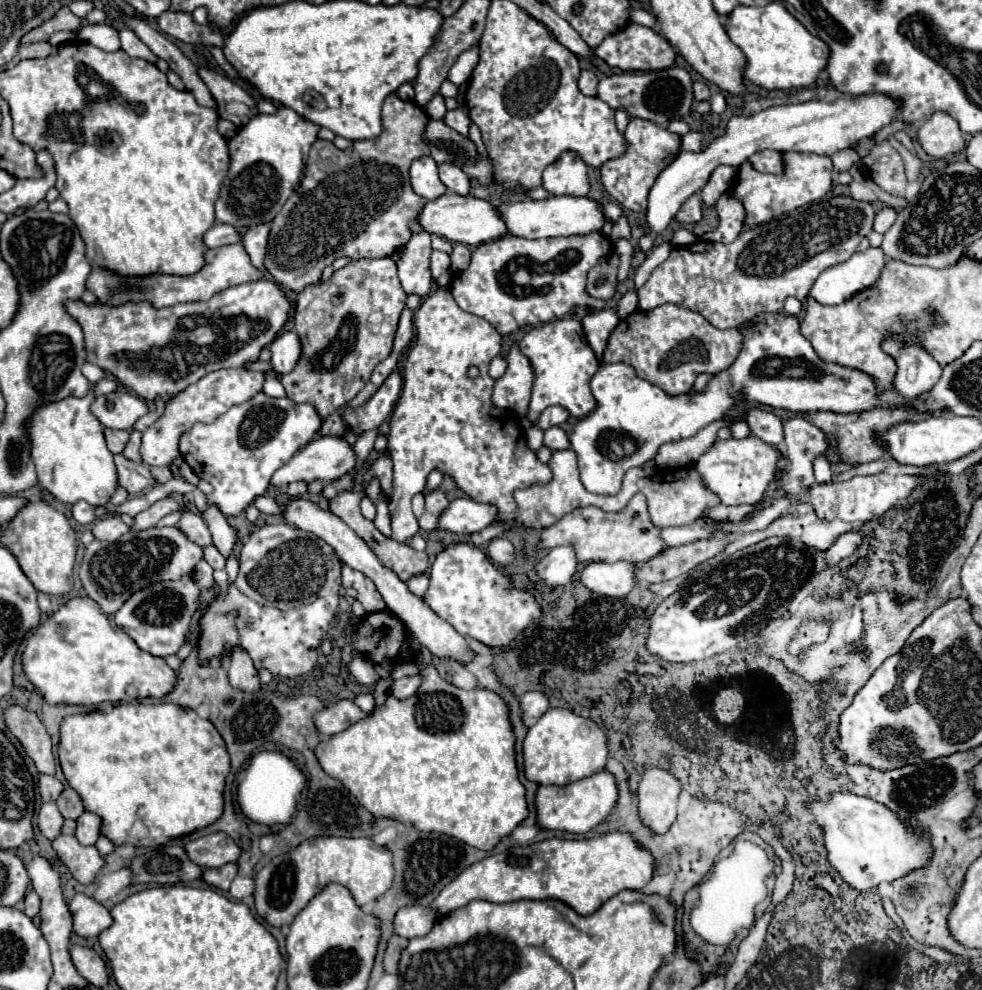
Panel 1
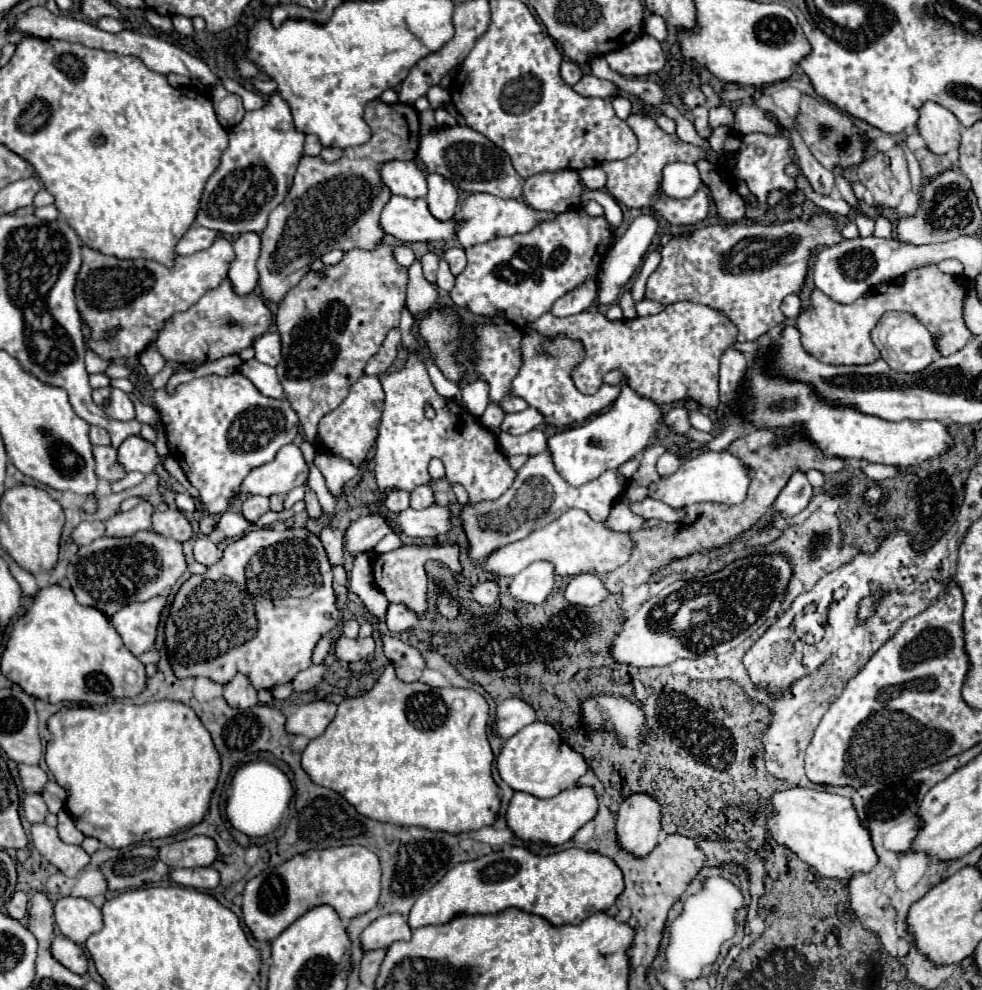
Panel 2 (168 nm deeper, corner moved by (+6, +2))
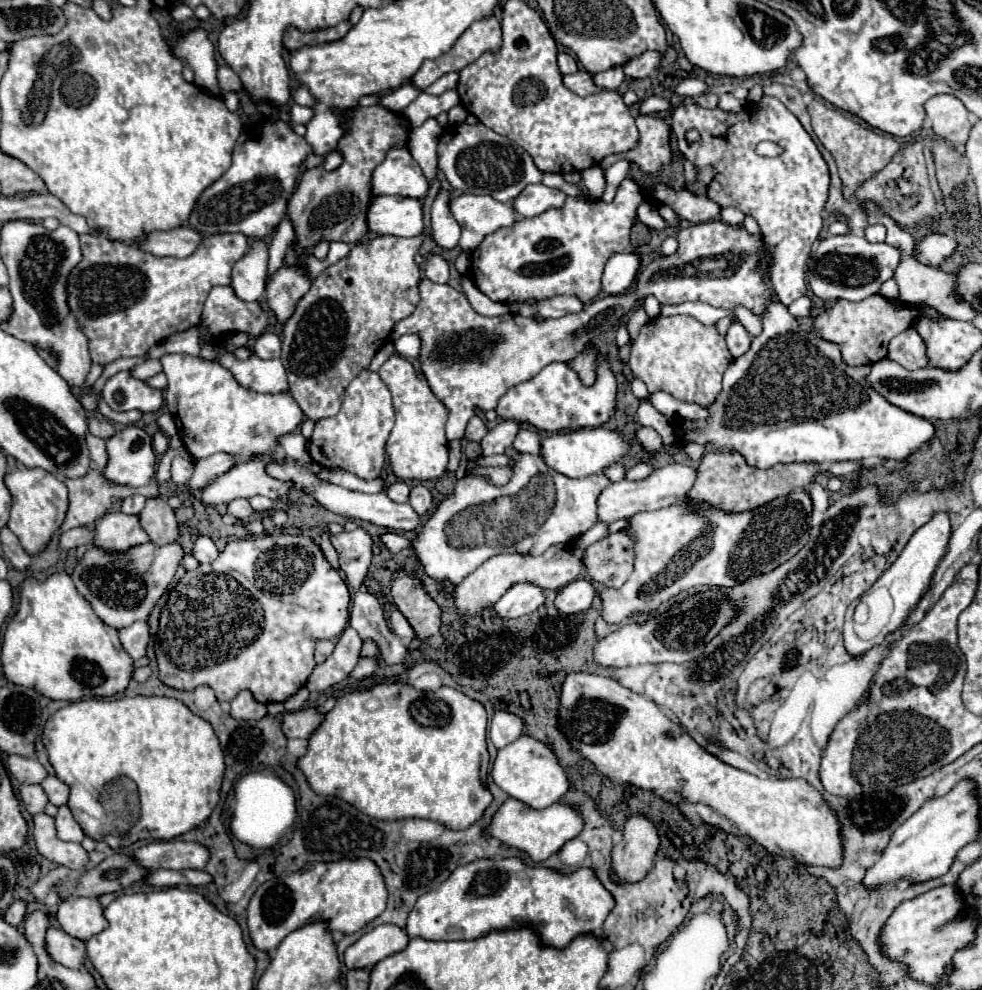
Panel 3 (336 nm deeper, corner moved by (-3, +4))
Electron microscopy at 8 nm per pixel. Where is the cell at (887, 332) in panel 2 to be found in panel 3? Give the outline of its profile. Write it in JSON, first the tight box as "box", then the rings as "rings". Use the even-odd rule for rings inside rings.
{"box":[888,327,928,371],"rings":[[[908,327],[906,331],[902,331],[900,335],[890,339],[888,359],[900,363],[902,367],[906,367],[910,371],[922,369],[928,365],[926,345],[914,327]]]}

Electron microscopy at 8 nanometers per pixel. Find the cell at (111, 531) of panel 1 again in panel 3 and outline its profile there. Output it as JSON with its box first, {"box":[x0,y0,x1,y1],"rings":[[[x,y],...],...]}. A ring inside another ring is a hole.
{"box":[60,527,94,549],"rings":[[[76,527],[76,529],[70,529],[66,533],[60,535],[60,547],[62,549],[76,549],[78,545],[88,545],[92,543],[92,537],[94,537],[94,531],[92,529],[86,529],[86,527]]]}

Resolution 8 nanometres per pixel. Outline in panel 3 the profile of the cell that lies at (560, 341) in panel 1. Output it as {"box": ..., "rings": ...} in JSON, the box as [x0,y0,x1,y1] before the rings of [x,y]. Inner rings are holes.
{"box":[496,346,618,431],"rings":[[[597,346],[594,351],[598,359],[597,379],[594,385],[586,387],[580,383],[576,371],[570,369],[568,363],[550,363],[544,367],[534,379],[514,385],[500,401],[496,413],[502,419],[512,419],[518,423],[530,423],[540,431],[564,431],[564,429],[584,429],[584,427],[600,427],[614,415],[614,405],[618,391],[618,383],[610,364]]]}

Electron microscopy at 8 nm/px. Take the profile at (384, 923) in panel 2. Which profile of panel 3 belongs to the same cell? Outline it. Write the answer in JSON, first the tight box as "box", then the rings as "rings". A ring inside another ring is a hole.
{"box":[344,925,408,969],"rings":[[[380,925],[362,935],[344,953],[348,969],[372,969],[378,961],[402,951],[408,945],[408,935],[396,925]]]}

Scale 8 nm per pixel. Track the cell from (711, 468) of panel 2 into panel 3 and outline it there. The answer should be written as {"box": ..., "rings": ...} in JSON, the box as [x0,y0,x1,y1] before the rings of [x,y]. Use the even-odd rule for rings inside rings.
{"box":[598,463,696,523],"rings":[[[670,463],[662,469],[654,469],[652,475],[648,475],[648,479],[642,479],[642,481],[622,479],[618,483],[610,483],[598,495],[598,521],[600,523],[614,523],[618,519],[630,517],[630,515],[640,513],[640,511],[670,507],[692,489],[694,481],[696,481],[696,471],[692,467],[680,465],[680,463]]]}

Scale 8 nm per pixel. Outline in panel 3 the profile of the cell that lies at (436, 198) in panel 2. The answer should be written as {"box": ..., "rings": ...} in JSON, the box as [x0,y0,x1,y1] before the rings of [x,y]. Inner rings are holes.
{"box":[432,191,460,249],"rings":[[[440,191],[432,203],[432,239],[442,249],[454,249],[460,239],[460,225],[448,209],[448,193]]]}

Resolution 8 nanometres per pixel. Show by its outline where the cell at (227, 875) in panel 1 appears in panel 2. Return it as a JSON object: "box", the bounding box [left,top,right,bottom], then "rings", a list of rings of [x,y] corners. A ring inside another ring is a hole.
{"box":[169,867,221,889],"rings":[[[195,867],[195,869],[173,869],[169,879],[193,889],[215,889],[219,885],[221,875],[213,867]]]}

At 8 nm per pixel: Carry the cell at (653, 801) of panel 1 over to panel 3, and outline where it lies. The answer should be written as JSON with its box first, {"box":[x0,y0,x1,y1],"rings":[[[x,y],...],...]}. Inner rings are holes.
{"box":[612,815,660,883],"rings":[[[634,815],[626,821],[624,837],[612,849],[614,883],[636,883],[644,879],[652,867],[652,859],[660,845],[658,831],[644,815]]]}

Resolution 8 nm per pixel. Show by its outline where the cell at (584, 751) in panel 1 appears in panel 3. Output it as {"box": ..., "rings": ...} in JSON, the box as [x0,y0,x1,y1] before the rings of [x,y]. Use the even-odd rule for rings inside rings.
{"box":[492,735,568,809],"rings":[[[522,735],[514,743],[498,749],[498,755],[492,765],[492,779],[512,799],[522,801],[532,809],[550,807],[568,791],[566,771],[556,761],[552,749],[528,735]]]}

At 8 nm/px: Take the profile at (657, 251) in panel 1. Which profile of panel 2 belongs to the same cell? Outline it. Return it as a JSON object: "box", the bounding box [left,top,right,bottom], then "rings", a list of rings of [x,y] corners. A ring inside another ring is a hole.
{"box":[619,291,637,319],"rings":[[[625,291],[625,293],[621,295],[619,305],[621,305],[621,309],[623,309],[625,319],[633,319],[633,317],[637,315],[637,313],[635,313],[635,301],[631,299],[631,291]]]}

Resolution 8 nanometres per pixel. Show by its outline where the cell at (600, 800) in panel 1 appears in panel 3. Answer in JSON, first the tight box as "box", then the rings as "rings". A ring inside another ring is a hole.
{"box":[482,799,584,863],"rings":[[[506,799],[506,803],[502,803],[502,807],[492,815],[490,825],[482,831],[482,835],[498,839],[502,845],[508,845],[512,849],[520,849],[528,853],[528,857],[534,863],[540,863],[550,855],[558,853],[566,841],[574,839],[582,831],[582,827],[584,827],[584,821],[578,815],[578,811],[564,803],[554,803],[546,809],[536,811],[516,799]]]}

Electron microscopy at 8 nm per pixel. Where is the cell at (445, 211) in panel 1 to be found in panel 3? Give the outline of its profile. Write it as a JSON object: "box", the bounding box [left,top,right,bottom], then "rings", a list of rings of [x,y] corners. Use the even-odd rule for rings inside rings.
{"box":[368,197,424,237],"rings":[[[374,197],[368,205],[368,231],[376,235],[416,237],[424,229],[422,203],[410,197]]]}

